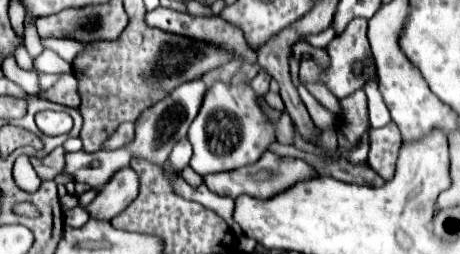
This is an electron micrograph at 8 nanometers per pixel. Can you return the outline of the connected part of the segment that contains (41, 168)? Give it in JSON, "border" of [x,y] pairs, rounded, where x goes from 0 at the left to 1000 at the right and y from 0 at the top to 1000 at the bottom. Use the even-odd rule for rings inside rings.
{"border":[[[122,579],[104,618],[96,618],[96,626],[70,626],[70,650],[74,650],[83,697],[91,697],[91,705],[117,705],[122,689],[130,689],[139,673],[143,587],[139,579]]]}

